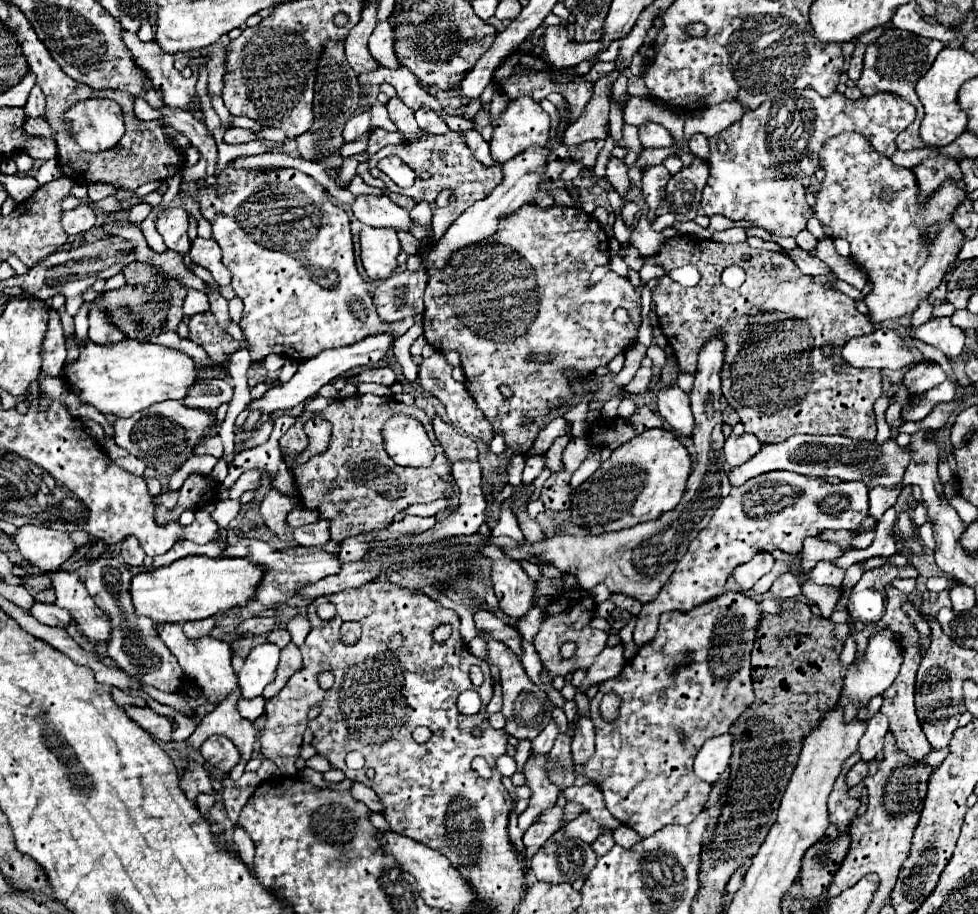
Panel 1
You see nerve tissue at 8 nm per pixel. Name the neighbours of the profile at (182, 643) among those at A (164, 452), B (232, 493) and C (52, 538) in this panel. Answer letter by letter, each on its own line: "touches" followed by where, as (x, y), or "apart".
A: apart
B: apart
C: apart

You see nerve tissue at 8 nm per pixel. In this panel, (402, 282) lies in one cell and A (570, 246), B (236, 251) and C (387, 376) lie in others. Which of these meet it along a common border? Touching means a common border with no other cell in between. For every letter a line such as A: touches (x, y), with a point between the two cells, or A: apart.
A: touches (424, 290)
B: touches (376, 308)
C: apart

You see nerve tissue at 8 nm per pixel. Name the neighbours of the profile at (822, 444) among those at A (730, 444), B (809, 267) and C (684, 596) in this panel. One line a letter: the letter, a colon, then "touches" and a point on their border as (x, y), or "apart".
A: touches (749, 459)
B: apart
C: touches (781, 470)

